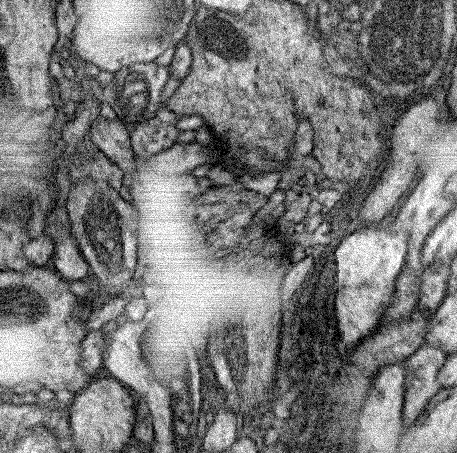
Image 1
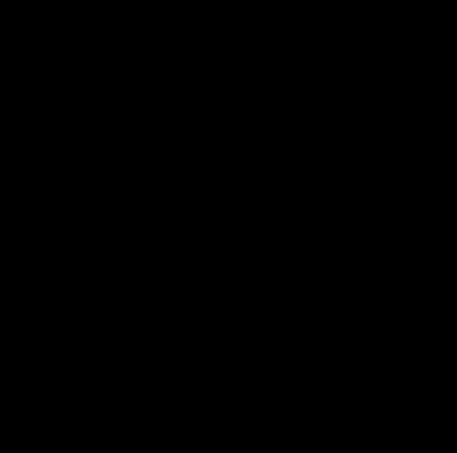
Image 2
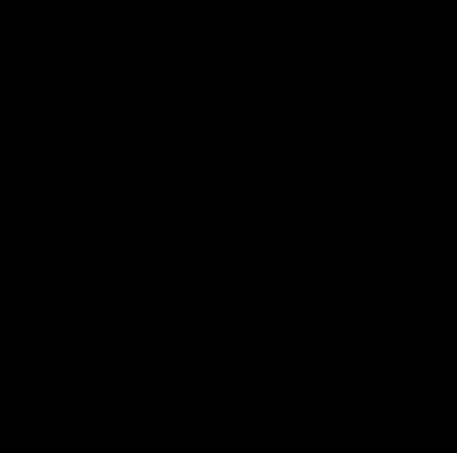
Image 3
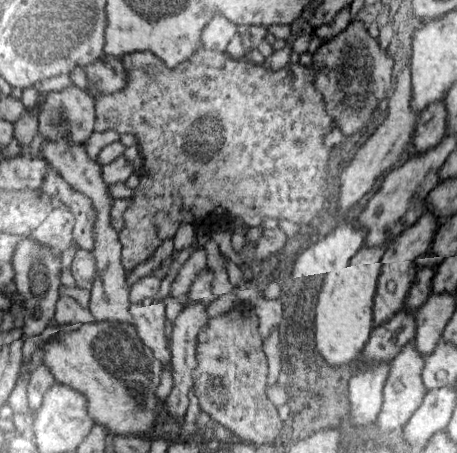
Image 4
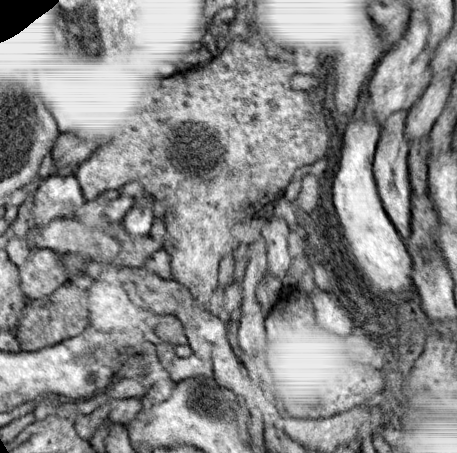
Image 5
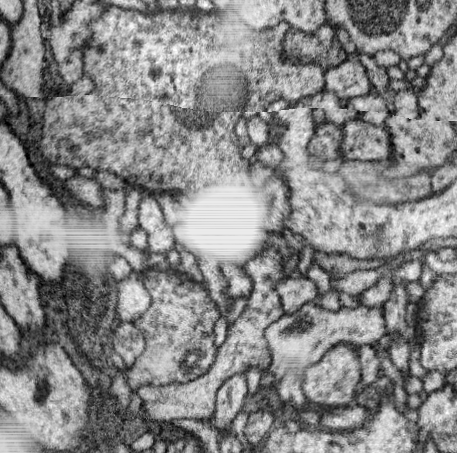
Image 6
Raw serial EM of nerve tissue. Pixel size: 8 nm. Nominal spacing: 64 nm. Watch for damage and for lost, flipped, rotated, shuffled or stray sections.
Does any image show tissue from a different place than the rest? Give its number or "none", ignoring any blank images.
none

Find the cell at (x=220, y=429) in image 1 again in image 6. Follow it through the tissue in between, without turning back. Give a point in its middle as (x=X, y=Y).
(x=230, y=449)

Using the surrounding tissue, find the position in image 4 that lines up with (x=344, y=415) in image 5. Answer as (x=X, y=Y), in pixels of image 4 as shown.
(x=235, y=438)

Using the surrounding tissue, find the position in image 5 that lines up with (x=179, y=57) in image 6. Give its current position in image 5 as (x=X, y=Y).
(x=217, y=100)

